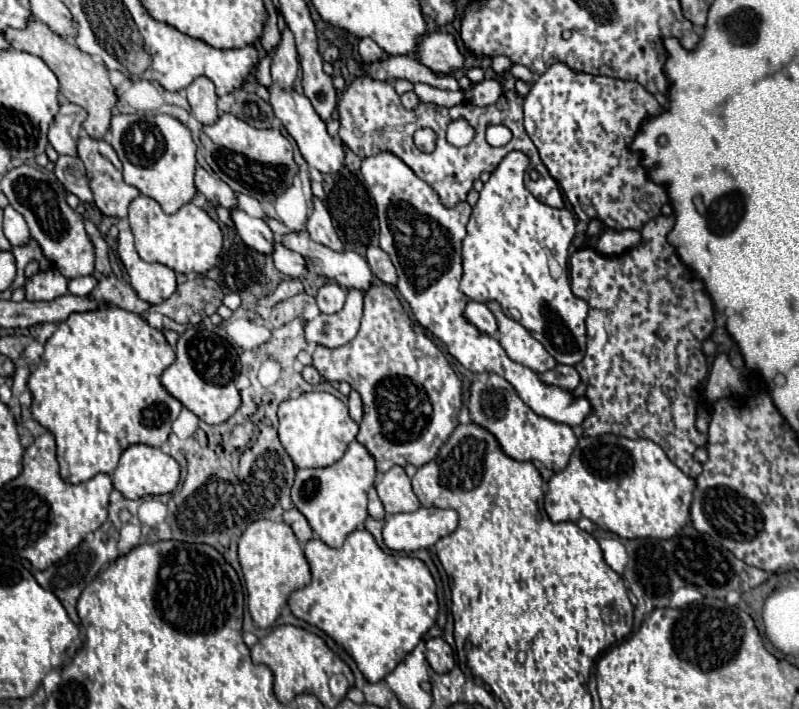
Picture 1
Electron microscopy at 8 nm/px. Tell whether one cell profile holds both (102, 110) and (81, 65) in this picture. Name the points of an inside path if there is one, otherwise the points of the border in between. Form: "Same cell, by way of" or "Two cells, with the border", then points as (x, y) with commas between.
Same cell, by way of (98, 86)

